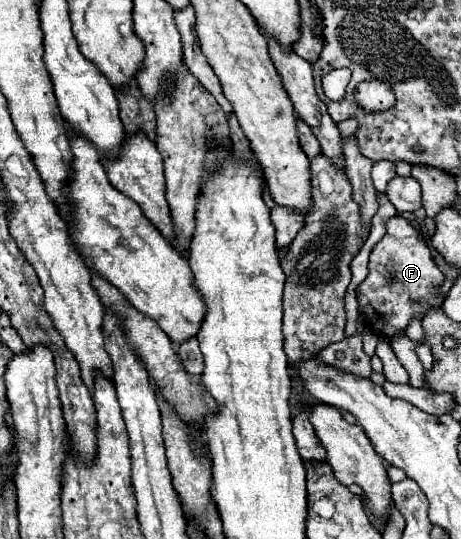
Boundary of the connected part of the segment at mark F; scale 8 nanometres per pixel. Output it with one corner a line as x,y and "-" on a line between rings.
395,216
387,222
387,236
373,248
369,260
369,274
359,286
359,312
367,318
371,328
391,338
393,334
407,328
411,318
423,318
427,308
440,307
441,298
433,294
433,286
443,282
443,274
431,258
431,250
421,236
407,220

